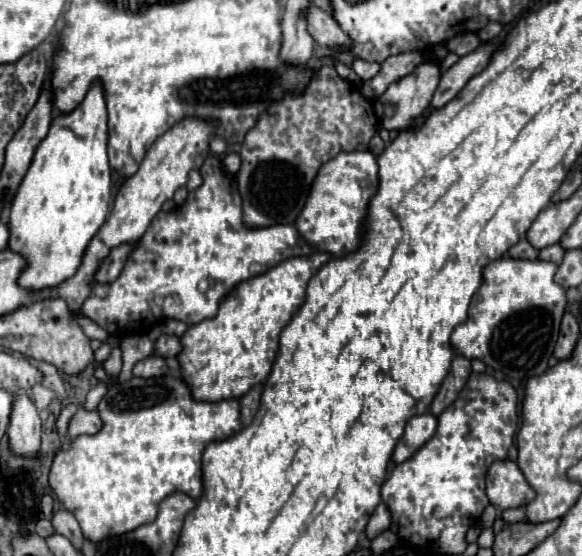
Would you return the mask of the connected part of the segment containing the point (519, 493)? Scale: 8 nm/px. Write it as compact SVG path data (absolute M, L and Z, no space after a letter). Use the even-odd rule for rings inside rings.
M505 458L495 460L485 474L485 492L489 502L499 508L519 508L535 498L533 488L525 482L519 466Z

